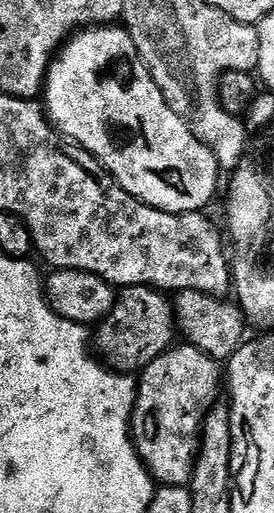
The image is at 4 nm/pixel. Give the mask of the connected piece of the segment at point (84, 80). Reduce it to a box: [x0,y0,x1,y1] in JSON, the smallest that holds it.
[42,25,222,215]

